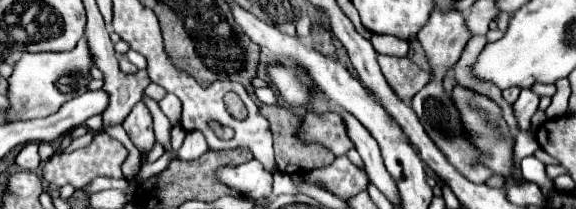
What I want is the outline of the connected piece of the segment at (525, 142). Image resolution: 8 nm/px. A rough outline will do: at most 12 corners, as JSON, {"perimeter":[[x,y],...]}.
{"perimeter":[[537,127],[520,131],[513,147],[513,177],[524,181],[521,159],[539,148],[535,138]]}

